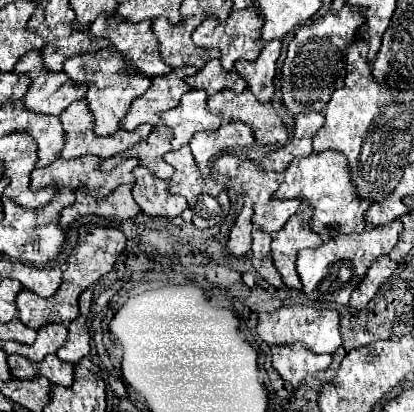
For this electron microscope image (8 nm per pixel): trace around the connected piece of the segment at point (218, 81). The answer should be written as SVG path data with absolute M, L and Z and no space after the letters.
M211 59L199 73L185 77L185 81L193 89L205 89L207 95L215 95L221 89L233 89L235 93L241 93L247 89L241 75L235 69L233 71L223 69L219 59Z

